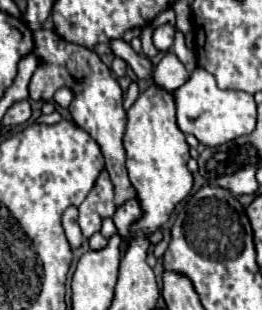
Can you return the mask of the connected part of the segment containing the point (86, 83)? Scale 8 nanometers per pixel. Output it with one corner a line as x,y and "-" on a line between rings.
38,30
34,32
34,54
44,58
44,66
38,66
36,72
30,78
28,92
32,100
52,100
62,84
70,86
74,92
74,102
72,102
72,120
76,122
78,128
86,130
100,146
102,156
104,156
104,166
112,176
114,182
114,204
120,206
126,200
136,196
136,190
132,182
128,180
126,172
126,152
122,148
122,136
126,130
126,112
122,108
122,90
110,70
104,66
100,56
84,46
78,46
74,42
68,42
64,38
58,38
50,30

